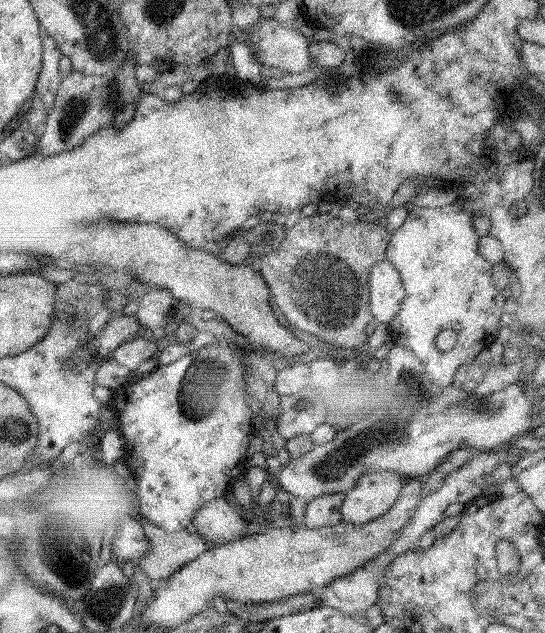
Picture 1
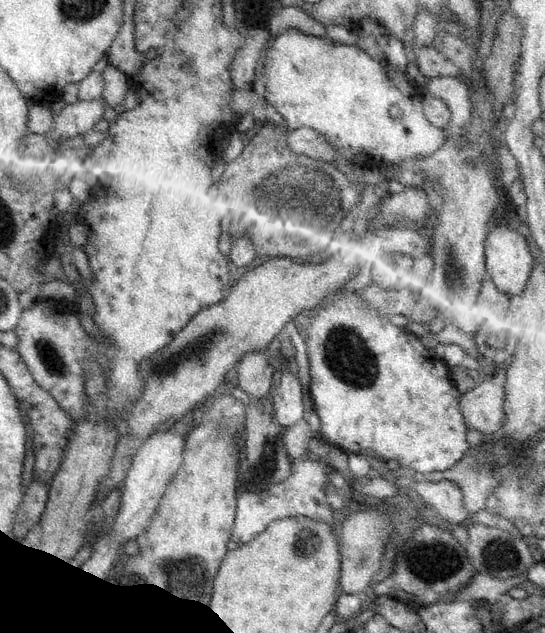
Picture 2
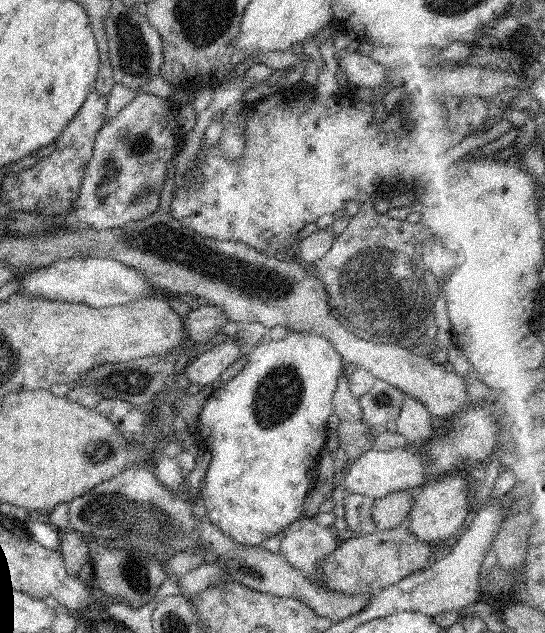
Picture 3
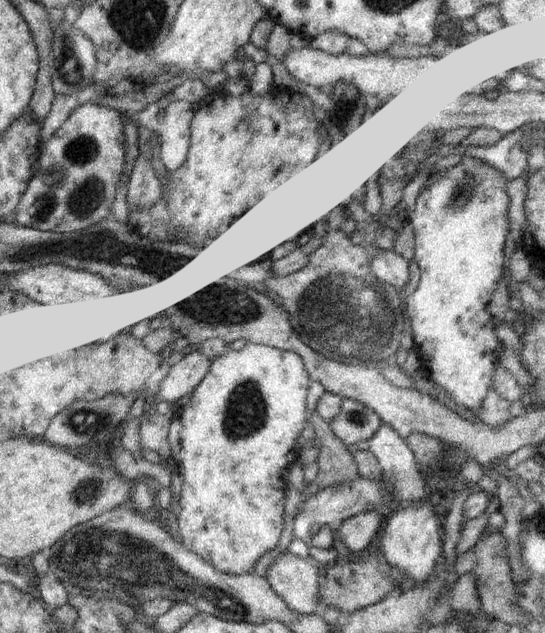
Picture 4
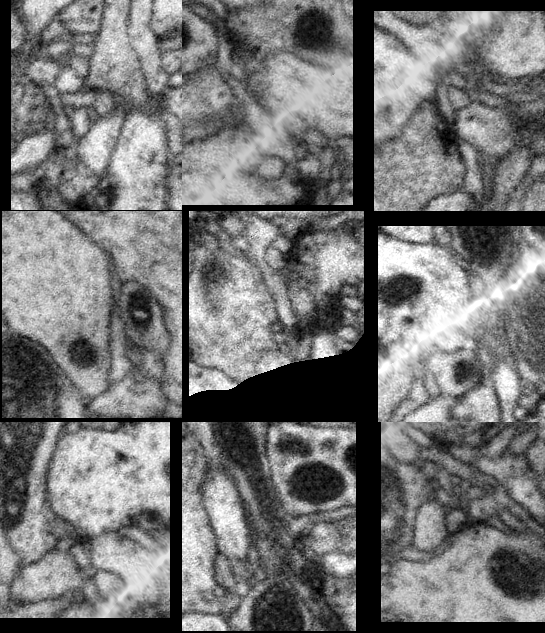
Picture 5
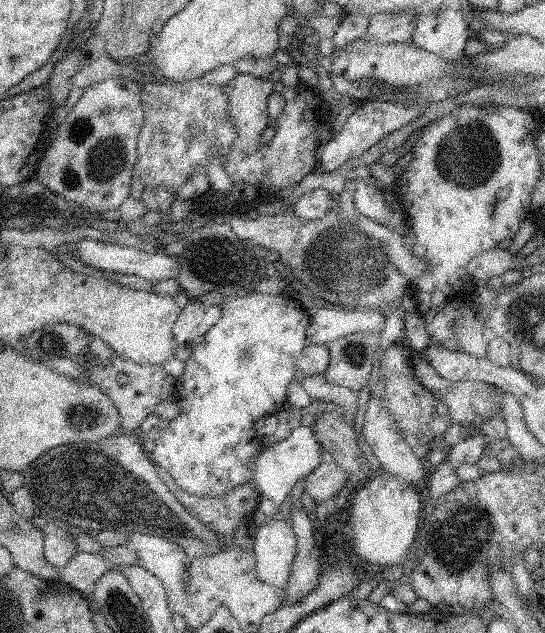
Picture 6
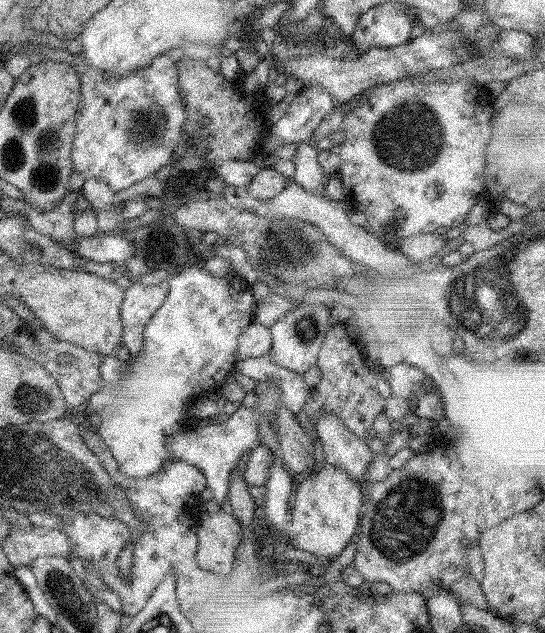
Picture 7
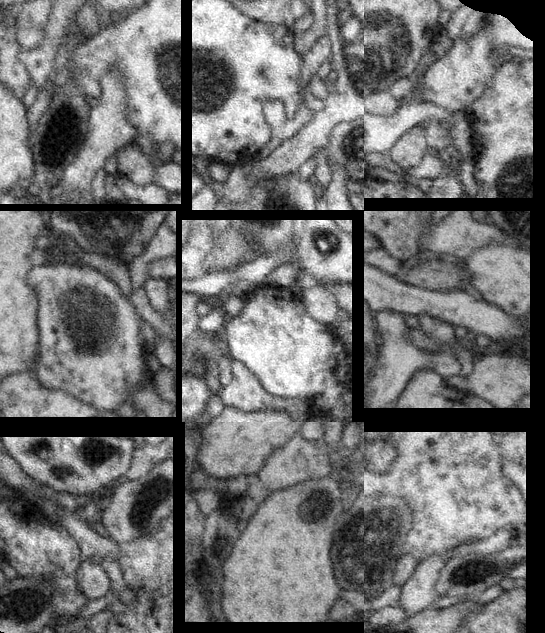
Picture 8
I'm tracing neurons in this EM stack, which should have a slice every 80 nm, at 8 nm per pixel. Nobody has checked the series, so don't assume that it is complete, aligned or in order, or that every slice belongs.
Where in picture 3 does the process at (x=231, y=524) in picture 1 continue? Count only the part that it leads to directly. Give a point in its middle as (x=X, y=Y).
(x=304, y=544)

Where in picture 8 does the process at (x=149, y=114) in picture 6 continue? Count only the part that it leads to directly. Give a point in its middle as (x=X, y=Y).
(x=89, y=346)

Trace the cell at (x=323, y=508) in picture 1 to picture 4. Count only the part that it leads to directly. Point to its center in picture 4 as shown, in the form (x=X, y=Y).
(x=357, y=534)

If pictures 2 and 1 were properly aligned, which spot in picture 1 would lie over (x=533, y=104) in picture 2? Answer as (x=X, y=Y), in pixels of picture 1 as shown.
(x=517, y=456)

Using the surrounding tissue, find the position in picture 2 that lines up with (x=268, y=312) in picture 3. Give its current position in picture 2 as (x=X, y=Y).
(x=273, y=321)

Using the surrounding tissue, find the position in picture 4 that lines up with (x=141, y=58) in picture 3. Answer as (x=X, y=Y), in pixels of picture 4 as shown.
(x=81, y=65)

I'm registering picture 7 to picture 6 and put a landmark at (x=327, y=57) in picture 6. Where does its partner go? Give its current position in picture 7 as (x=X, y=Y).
(x=272, y=40)

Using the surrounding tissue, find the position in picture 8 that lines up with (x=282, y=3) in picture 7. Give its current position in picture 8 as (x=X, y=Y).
(x=23, y=144)

